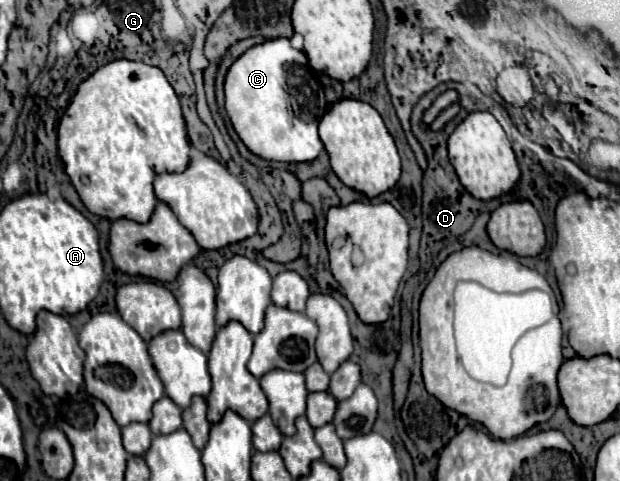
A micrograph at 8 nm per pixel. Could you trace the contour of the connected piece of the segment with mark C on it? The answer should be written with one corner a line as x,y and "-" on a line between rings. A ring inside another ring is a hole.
274,38
262,44
248,48
228,70
224,92
226,92
226,110
232,120
234,130
240,140
260,158
280,160
280,162
310,162
322,150
322,140
318,138
318,124
328,110
328,102
324,96
324,86
318,82
312,88
310,82
310,64
304,52
294,50
288,38
-
290,68
298,68
298,84
290,86
288,76
292,76
-
298,94
304,96
294,96
-
296,104
306,104
308,110
294,110
-
308,116
308,118
300,118
-
308,120
308,124
304,122

